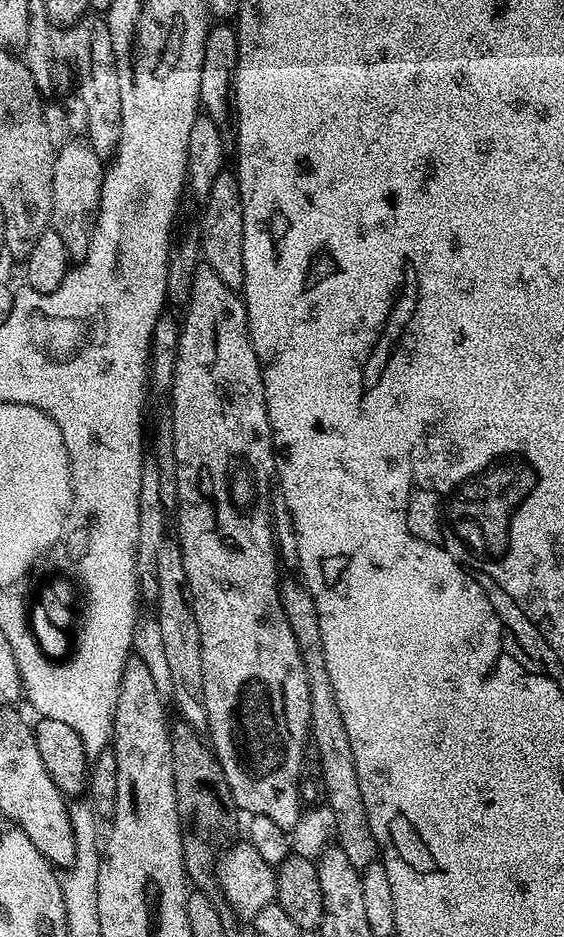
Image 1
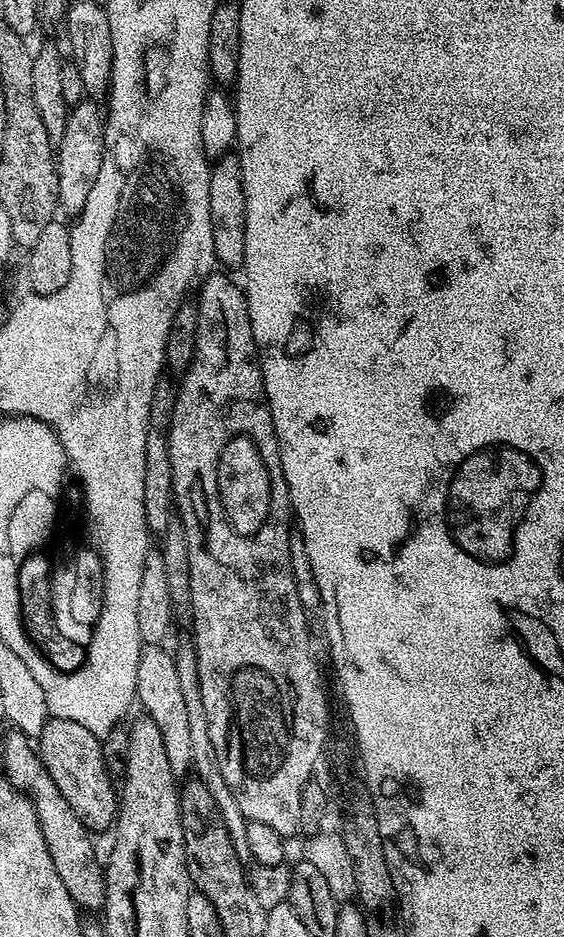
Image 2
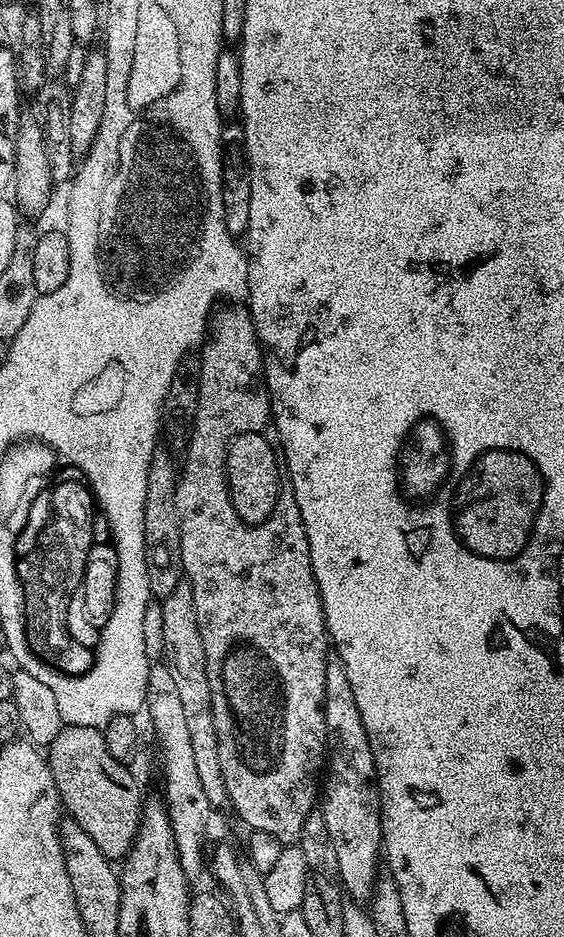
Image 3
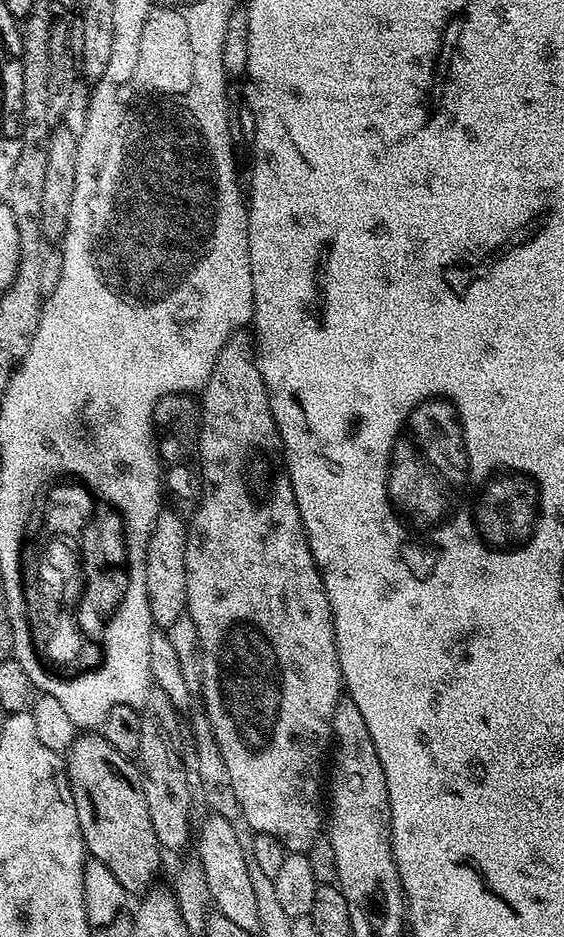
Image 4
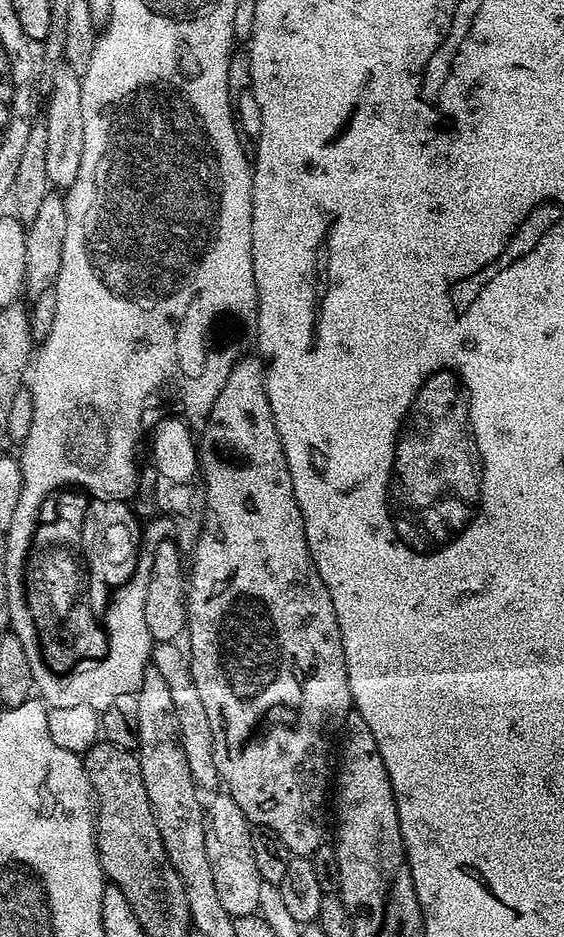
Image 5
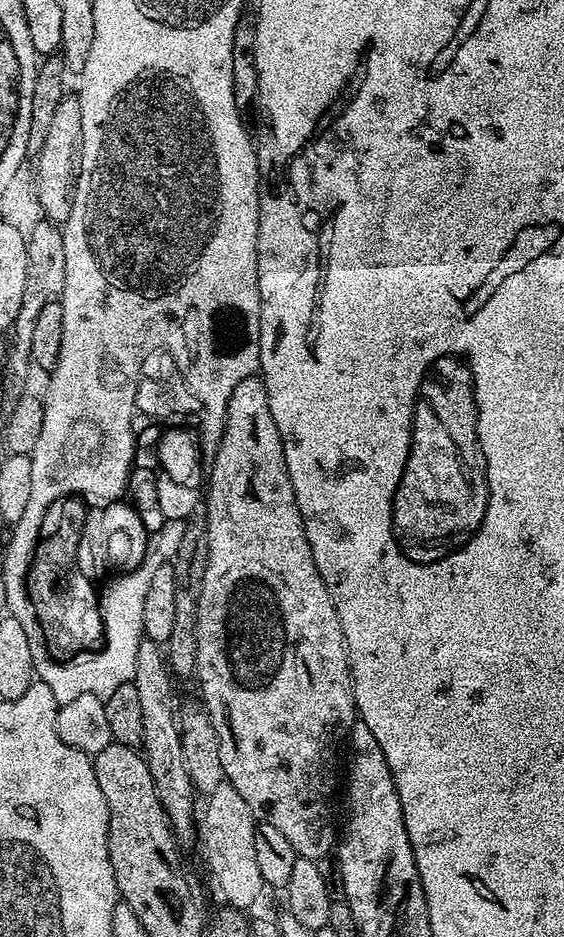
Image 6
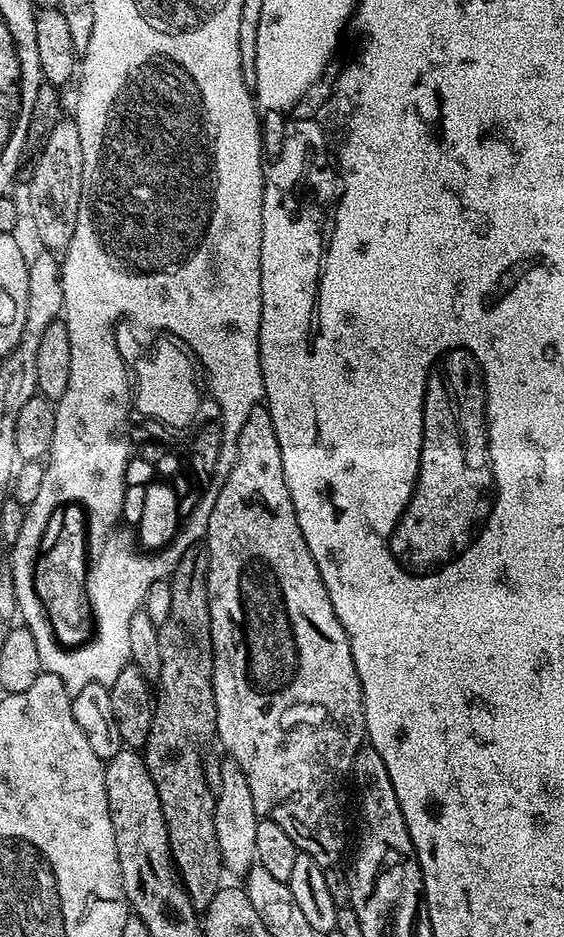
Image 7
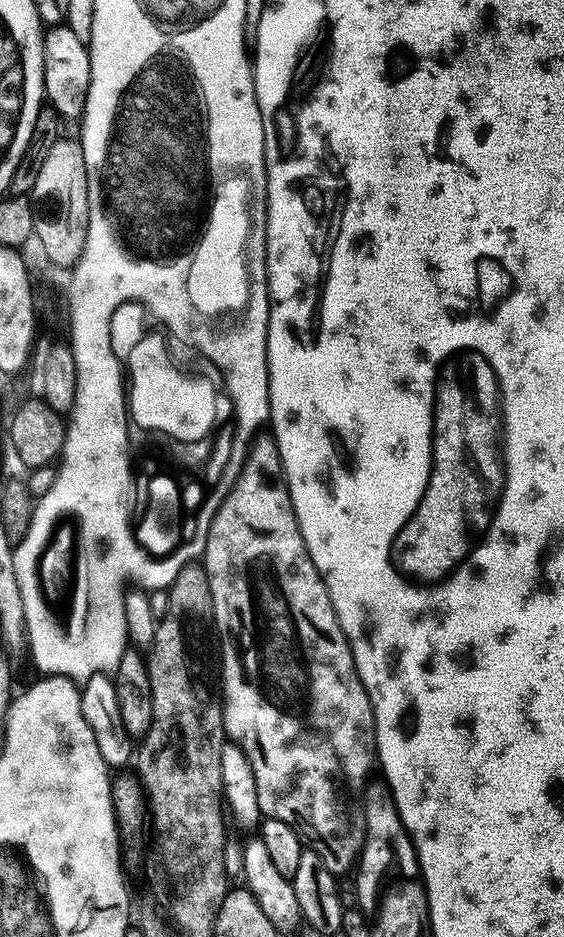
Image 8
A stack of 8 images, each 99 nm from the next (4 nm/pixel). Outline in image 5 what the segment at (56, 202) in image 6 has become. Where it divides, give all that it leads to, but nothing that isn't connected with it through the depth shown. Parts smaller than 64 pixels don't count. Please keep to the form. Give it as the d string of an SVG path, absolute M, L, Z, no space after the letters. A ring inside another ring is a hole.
M65 62L51 76L52 89L48 92L48 109L42 117L47 131L46 174L53 189L67 190L78 178L78 166L82 166L82 142L86 142L86 126L82 126L82 76Z

